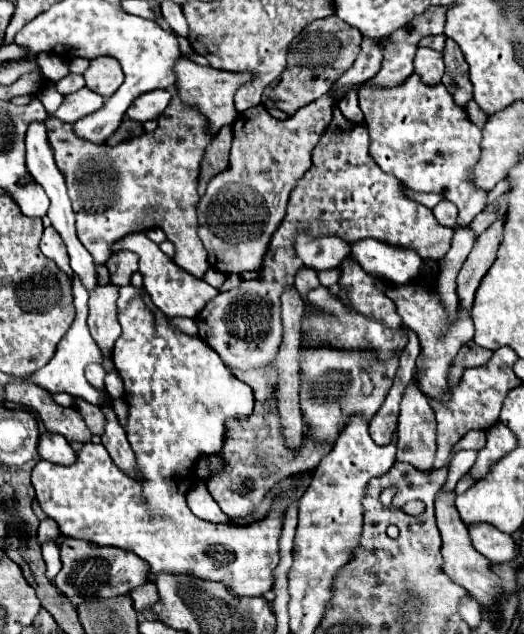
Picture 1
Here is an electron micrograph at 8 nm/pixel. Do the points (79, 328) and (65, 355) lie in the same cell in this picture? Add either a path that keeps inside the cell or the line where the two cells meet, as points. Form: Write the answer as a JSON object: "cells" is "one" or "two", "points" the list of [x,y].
{"cells":"one","points":[[75,342]]}

